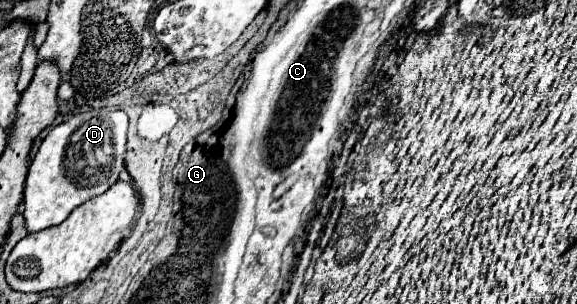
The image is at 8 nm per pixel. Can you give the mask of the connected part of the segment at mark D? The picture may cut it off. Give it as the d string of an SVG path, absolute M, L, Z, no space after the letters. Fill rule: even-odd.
M90 109L84 113L78 113L70 117L68 121L56 125L46 139L40 143L36 157L32 159L26 175L24 185L24 199L22 199L22 217L26 223L26 229L30 233L48 229L52 225L60 225L72 209L82 205L84 201L102 195L112 183L118 181L118 173L124 169L124 151L126 151L126 127L128 117L124 111L98 111Z

